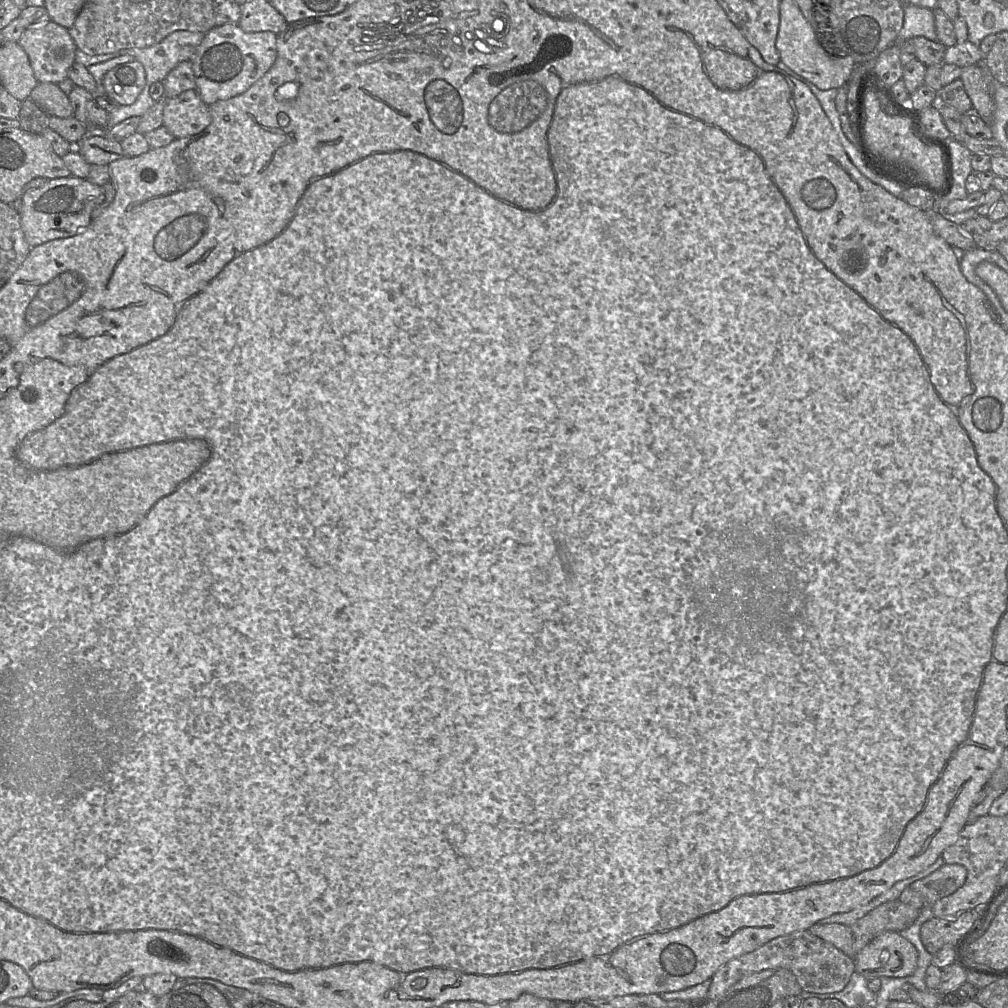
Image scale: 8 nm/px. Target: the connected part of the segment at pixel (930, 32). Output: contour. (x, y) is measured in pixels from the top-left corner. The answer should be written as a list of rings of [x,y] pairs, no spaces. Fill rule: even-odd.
[[[905,4],[903,26],[896,43],[911,40],[918,36],[936,41],[933,11],[920,6]]]

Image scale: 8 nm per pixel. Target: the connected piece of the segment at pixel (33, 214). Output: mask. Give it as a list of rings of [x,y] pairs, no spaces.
[[[75,176],[50,179],[44,186],[22,194],[13,204],[21,217],[21,227],[31,248],[53,239],[72,237],[86,229],[93,211],[105,201],[102,186]]]

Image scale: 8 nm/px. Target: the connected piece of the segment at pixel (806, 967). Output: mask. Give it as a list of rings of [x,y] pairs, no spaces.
[[[797,930],[778,936],[754,951],[737,956],[722,965],[711,977],[706,1000],[721,997],[743,976],[772,968],[786,968],[796,977],[802,992],[834,993],[843,990],[855,972],[854,959],[843,953],[832,943],[806,930]]]

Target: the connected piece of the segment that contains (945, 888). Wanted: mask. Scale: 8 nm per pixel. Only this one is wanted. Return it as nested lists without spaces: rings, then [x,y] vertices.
[[[944,864],[929,876],[913,882],[910,887],[924,897],[925,905],[958,890],[966,881],[967,869],[960,864]]]

